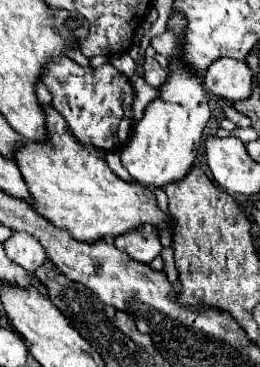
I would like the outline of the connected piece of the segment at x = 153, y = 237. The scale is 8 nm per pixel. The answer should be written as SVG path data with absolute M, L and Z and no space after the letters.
M145 225L139 231L119 235L115 239L115 245L121 251L127 251L135 261L141 261L141 263L151 263L163 249L159 235L155 233L155 229L151 225Z

